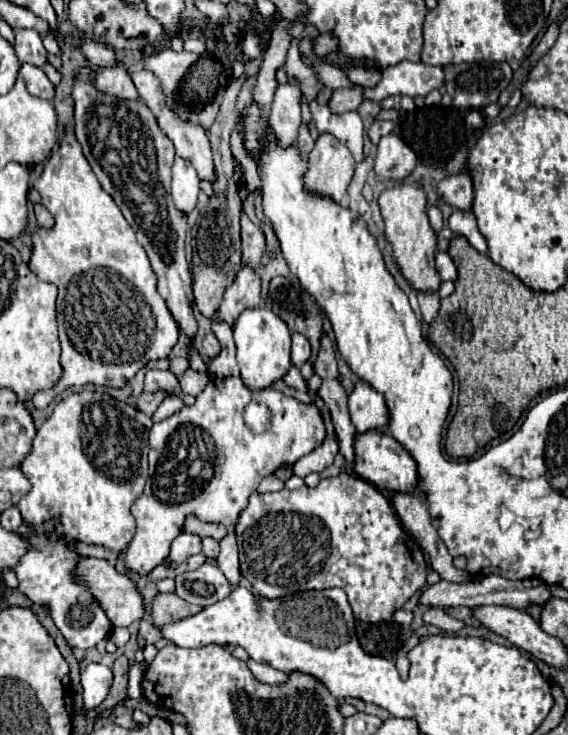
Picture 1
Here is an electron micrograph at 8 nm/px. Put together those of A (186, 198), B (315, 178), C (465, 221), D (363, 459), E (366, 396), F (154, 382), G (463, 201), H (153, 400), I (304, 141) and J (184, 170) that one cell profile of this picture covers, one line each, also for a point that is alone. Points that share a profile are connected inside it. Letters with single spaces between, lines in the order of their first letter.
A J
B
C
D
E
F
G
H
I

